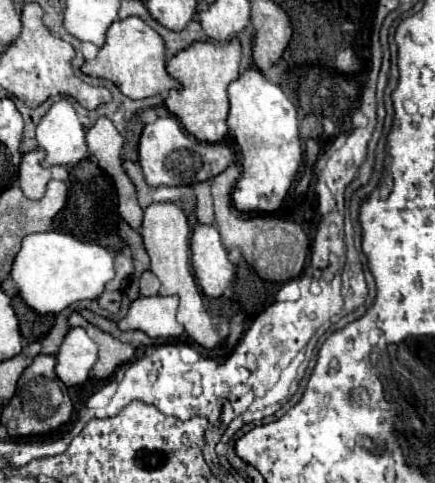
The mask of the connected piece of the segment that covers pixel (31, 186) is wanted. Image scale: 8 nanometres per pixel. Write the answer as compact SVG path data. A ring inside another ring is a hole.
M34 149L34 151L28 151L20 163L20 175L18 175L20 189L24 191L24 195L28 199L34 199L34 201L42 199L48 181L52 181L52 179L66 181L68 179L66 167L42 167L44 155L46 153L42 149Z

